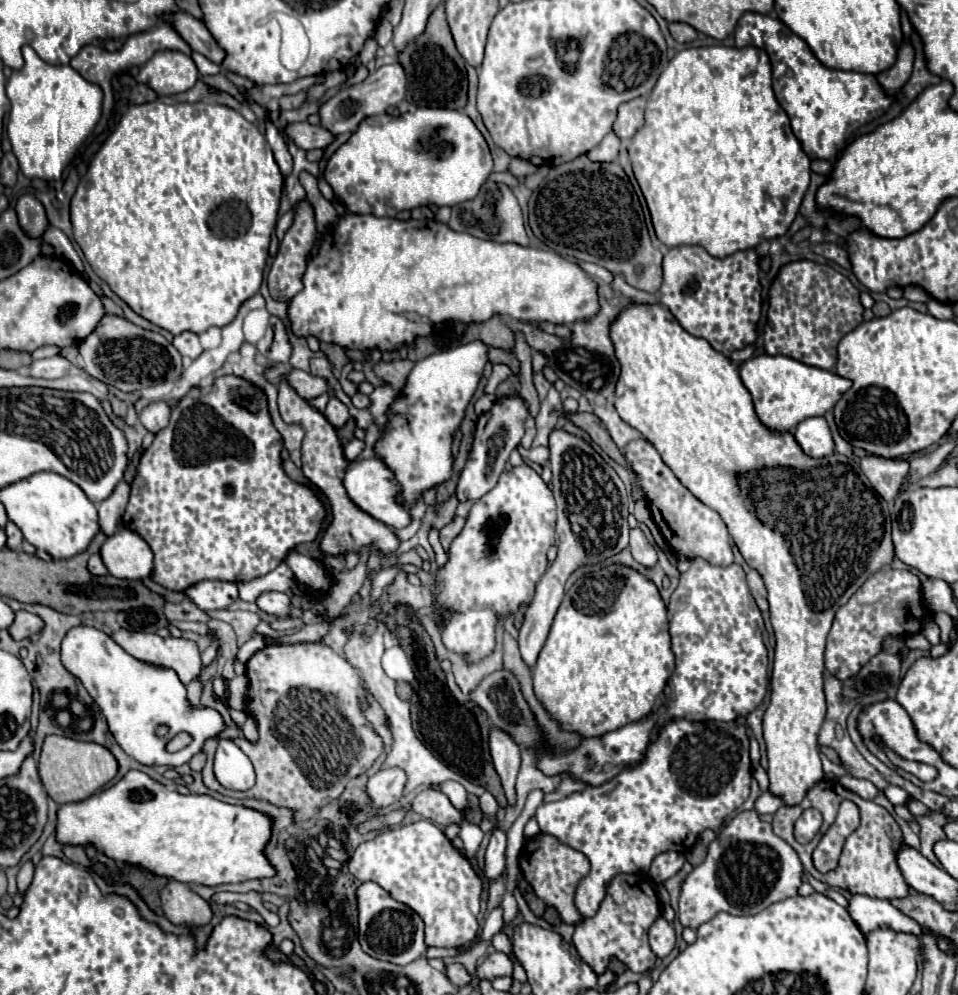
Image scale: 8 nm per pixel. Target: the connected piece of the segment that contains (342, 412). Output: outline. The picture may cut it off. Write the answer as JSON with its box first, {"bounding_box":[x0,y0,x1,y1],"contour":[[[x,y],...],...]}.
{"bounding_box":[325,398,349,428],"contour":[[[331,398],[329,400],[329,404],[327,404],[327,408],[325,408],[325,418],[335,426],[335,428],[341,428],[341,426],[345,426],[345,422],[347,422],[347,418],[349,418],[349,412],[347,412],[347,406],[339,400],[339,398]]]}

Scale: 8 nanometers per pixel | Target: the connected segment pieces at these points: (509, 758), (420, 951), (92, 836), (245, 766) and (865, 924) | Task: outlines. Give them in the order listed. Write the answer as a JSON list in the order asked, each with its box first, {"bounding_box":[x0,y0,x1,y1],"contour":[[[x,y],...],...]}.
[{"bounding_box":[489,728,521,806],"contour":[[[491,728],[489,746],[491,746],[495,770],[503,782],[507,802],[509,802],[509,806],[513,806],[513,802],[515,802],[515,778],[517,778],[519,764],[521,764],[521,758],[519,758],[521,748],[511,740],[509,734],[499,732],[495,728]]]},{"bounding_box":[357,882,427,964],"contour":[[[365,882],[359,886],[357,904],[359,904],[359,942],[369,956],[393,964],[409,964],[425,954],[427,946],[423,934],[423,920],[409,906],[393,900],[389,892],[385,892],[375,882]]]},{"bounding_box":[57,770,277,886],"contour":[[[129,770],[115,786],[101,790],[83,802],[61,806],[57,814],[57,842],[61,844],[93,844],[113,860],[143,866],[153,874],[167,876],[177,882],[205,886],[275,876],[277,870],[265,856],[265,846],[271,840],[271,828],[273,818],[259,810],[227,804],[207,794],[179,794],[139,770]]]},{"bounding_box":[215,738,255,790],"contour":[[[219,738],[215,752],[217,780],[229,790],[249,790],[255,782],[251,760],[231,738]]]},{"bounding_box":[849,894,925,938],"contour":[[[855,894],[849,900],[849,914],[865,934],[883,928],[883,930],[897,930],[905,934],[917,934],[917,938],[921,938],[925,932],[925,928],[917,920],[903,914],[889,900]]]}]

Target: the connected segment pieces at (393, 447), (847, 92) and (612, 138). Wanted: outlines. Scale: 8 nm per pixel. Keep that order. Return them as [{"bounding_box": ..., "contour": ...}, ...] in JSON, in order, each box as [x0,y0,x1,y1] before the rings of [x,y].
[{"bounding_box":[375,342,489,506],"contour":[[[469,342],[419,360],[411,370],[401,396],[391,404],[385,436],[377,442],[375,450],[401,482],[403,492],[399,500],[407,506],[411,506],[427,488],[443,484],[451,476],[453,432],[459,430],[465,408],[483,376],[487,350],[489,346],[485,346],[485,342]]]},{"bounding_box":[735,12,895,158],"contour":[[[755,12],[743,14],[735,28],[735,46],[763,46],[769,54],[775,76],[775,96],[789,114],[793,134],[803,144],[809,158],[833,158],[843,148],[849,134],[883,116],[895,102],[895,96],[881,90],[875,74],[845,72],[823,66],[807,48],[807,42],[773,16]]]},{"bounding_box":[587,132,621,162],"contour":[[[611,132],[593,150],[587,152],[587,158],[593,162],[615,162],[619,154],[619,146],[621,146],[619,138]]]}]

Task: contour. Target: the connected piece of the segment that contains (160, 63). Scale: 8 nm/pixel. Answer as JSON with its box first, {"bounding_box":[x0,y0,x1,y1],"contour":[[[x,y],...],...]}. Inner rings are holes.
{"bounding_box":[139,50,197,96],"contour":[[[173,50],[157,52],[139,72],[139,80],[163,96],[187,92],[197,78],[195,62],[187,54]]]}

